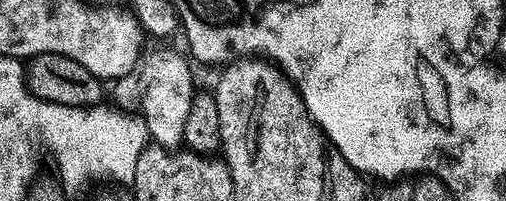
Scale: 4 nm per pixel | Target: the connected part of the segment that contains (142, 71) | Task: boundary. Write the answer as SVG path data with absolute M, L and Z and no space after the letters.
M157 49L140 64L136 82L139 111L146 121L148 136L158 145L168 149L182 144L185 120L195 94L192 64L190 60L173 49Z

